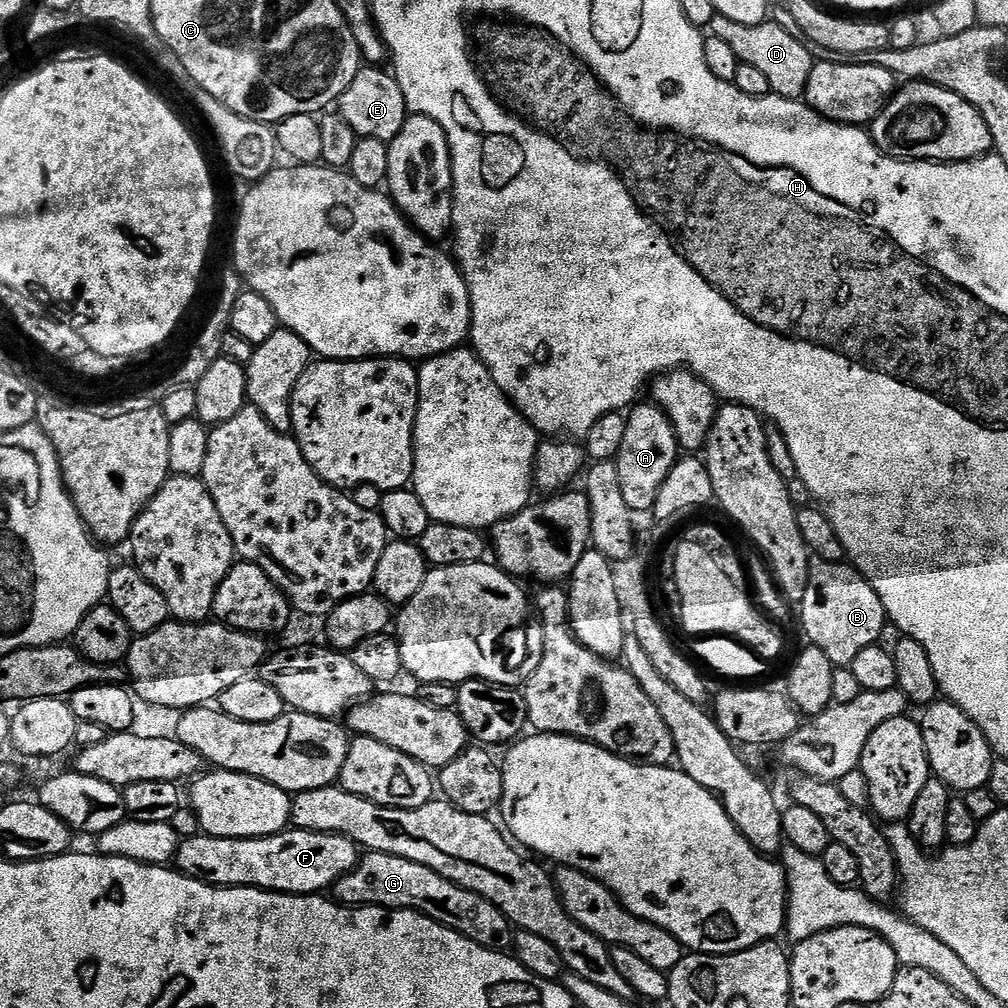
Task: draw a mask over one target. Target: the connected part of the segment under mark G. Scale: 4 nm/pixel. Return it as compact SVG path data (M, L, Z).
M368 852L361 855L356 868L336 881L334 896L344 906L408 908L411 912L422 912L443 928L460 932L484 948L512 948L514 926L502 914L502 910L498 910L498 906L478 894L460 888L453 880L430 870L430 866L410 862L410 858L402 858L389 852Z

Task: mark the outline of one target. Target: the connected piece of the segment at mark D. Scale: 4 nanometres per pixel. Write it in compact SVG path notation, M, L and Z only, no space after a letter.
M716 16L712 19L710 32L734 49L741 64L754 66L761 71L769 79L775 95L787 100L800 100L806 90L806 82L810 82L810 70L814 63L813 49L791 27L783 28L780 24L772 23L742 26L742 22L730 22L730 18Z

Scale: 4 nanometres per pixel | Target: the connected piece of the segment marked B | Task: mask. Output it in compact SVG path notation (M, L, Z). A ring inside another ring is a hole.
M816 562L808 569L806 594L798 605L800 624L808 635L807 643L822 650L833 666L850 666L866 646L877 643L886 623L884 607L878 594L851 563Z

